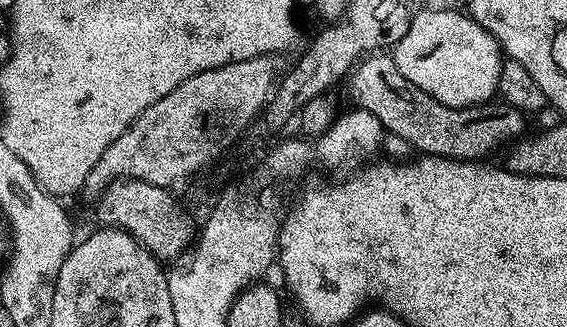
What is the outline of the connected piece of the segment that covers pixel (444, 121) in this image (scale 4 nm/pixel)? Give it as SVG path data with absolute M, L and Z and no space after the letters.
M387 53L368 54L354 68L350 79L351 91L359 102L356 104L362 110L373 113L388 136L404 139L409 146L416 147L416 152L424 155L479 161L498 147L514 144L527 127L523 120L526 119L524 112L502 101L488 101L477 107L441 105L441 101L429 97L425 89L417 89L413 81L404 77L394 58Z

